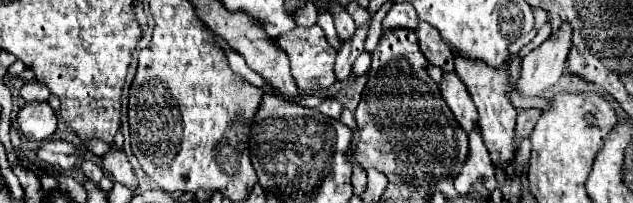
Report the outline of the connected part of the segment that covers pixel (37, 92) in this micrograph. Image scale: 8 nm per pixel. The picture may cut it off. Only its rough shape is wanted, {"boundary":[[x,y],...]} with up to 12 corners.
{"boundary":[[25,83],[21,97],[25,101],[47,101],[51,91],[47,85]]}

